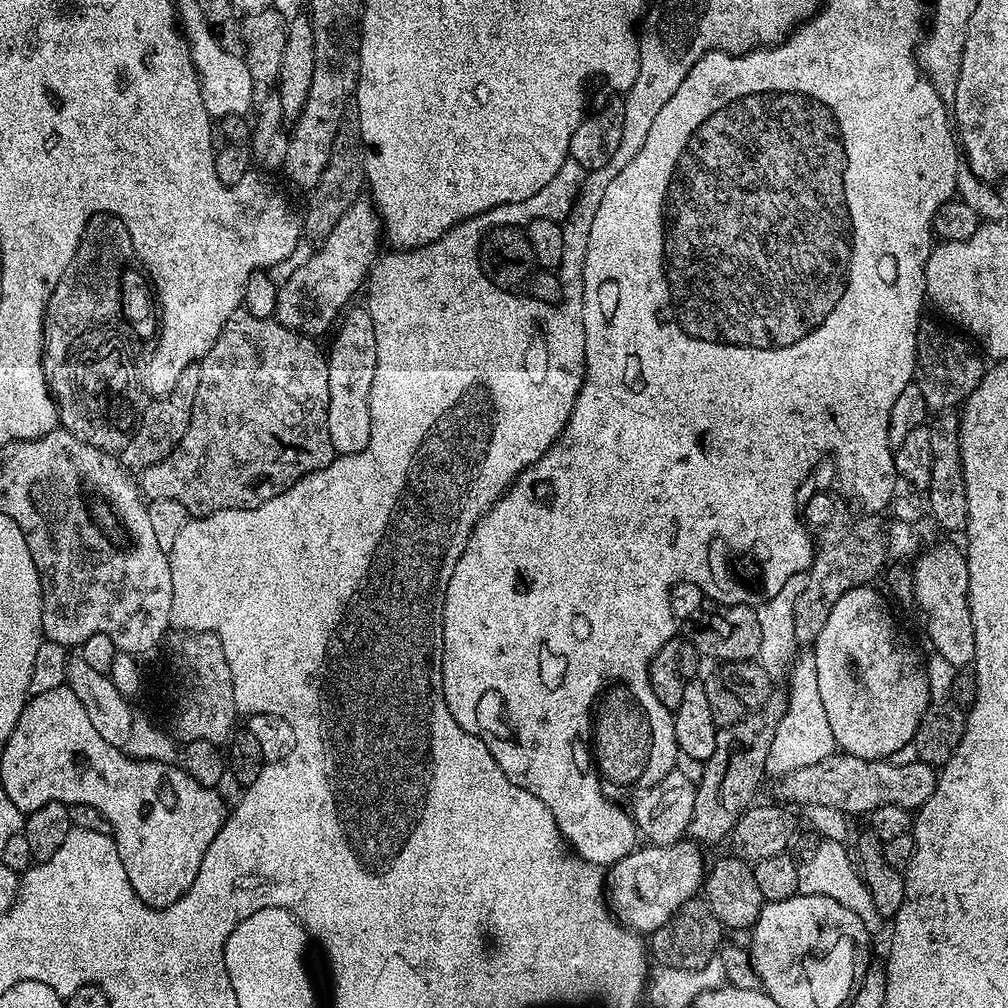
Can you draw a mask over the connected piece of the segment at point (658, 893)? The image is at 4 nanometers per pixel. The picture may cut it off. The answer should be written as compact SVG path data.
M685 838L677 844L637 847L606 872L606 899L613 916L638 934L651 934L701 891L706 875L705 849Z

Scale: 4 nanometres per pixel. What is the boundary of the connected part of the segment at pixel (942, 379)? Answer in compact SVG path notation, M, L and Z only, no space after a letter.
M924 318L921 319L916 335L914 382L918 390L922 390L922 398L926 398L926 406L933 413L959 409L986 371L986 364L976 357L977 349L963 335L955 336L951 332L953 329L948 328Z

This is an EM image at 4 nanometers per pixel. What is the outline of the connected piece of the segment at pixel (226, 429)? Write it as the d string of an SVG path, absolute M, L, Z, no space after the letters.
M246 311L230 314L226 326L218 334L214 346L198 361L200 365L200 377L198 378L198 394L194 398L194 410L190 418L190 426L186 426L186 434L182 434L182 442L169 456L162 458L154 466L139 473L138 483L141 493L148 500L158 498L174 498L174 502L182 502L182 506L188 511L189 517L209 516L218 510L230 510L231 508L257 508L259 504L270 502L278 494L282 494L294 482L298 482L306 474L322 470L330 466L338 453L330 442L330 426L328 425L328 407L330 406L330 374L328 373L328 357L322 351L315 339L311 336L303 336L301 332L290 330L282 326L279 320L273 318L254 318L254 314Z

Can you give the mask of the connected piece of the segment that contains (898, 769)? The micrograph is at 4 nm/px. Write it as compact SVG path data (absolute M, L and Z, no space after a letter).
M833 754L830 758L822 758L822 762L814 762L814 766L802 766L802 770L794 770L793 772L783 773L779 777L780 780L780 796L779 799L784 802L792 802L788 800L797 800L800 804L821 804L824 810L830 808L837 808L839 812L845 814L853 814L852 812L864 812L864 814L870 814L878 806L886 806L887 804L893 804L894 806L902 806L909 810L919 809L921 804L926 802L926 798L930 798L930 794L934 794L936 789L936 777L938 775L937 769L931 764L925 764L923 762L915 762L916 764L892 764L891 759L886 760L867 760L866 758L858 758L857 756L850 756L847 754Z

